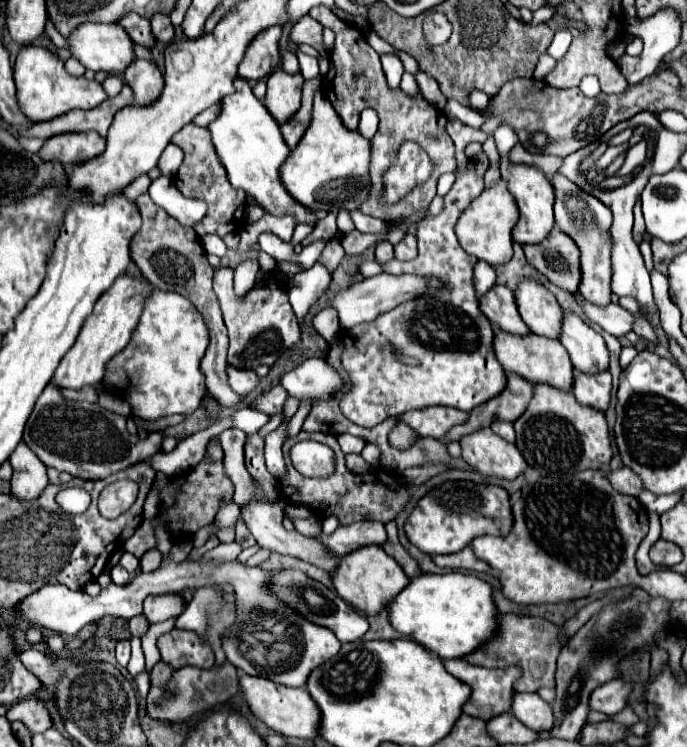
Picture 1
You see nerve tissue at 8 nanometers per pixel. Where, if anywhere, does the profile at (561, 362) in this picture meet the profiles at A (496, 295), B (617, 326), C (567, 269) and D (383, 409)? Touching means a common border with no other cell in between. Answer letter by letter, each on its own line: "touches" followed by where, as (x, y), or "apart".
A: touches (511, 333)
B: apart
C: apart
D: touches (496, 354)

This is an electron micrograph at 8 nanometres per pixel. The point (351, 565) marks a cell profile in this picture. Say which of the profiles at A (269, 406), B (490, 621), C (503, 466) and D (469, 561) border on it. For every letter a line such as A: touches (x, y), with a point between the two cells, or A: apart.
A: apart
B: touches (398, 593)
C: apart
D: apart

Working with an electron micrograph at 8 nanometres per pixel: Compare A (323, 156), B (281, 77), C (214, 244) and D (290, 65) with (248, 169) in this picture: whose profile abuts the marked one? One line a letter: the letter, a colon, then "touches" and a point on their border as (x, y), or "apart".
A: touches (288, 190)
B: touches (270, 113)
C: apart
D: apart

